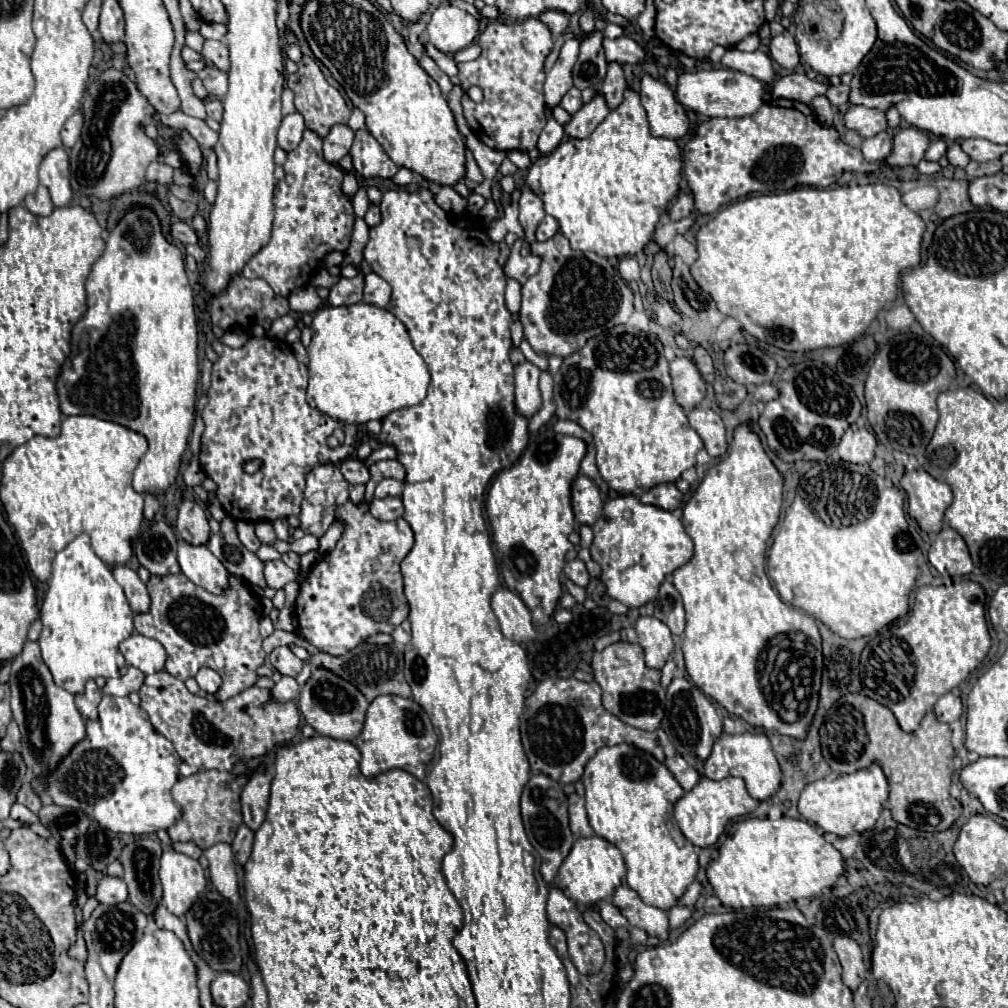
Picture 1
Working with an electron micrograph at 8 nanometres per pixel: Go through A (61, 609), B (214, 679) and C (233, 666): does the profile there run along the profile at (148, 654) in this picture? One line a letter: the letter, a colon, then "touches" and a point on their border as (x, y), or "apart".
A: touches (120, 650)
B: apart
C: touches (156, 641)

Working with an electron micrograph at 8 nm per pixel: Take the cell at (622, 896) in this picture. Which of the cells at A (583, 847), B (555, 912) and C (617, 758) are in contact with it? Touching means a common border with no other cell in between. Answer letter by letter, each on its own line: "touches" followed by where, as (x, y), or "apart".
A: touches (616, 889)
B: apart
C: touches (642, 900)

